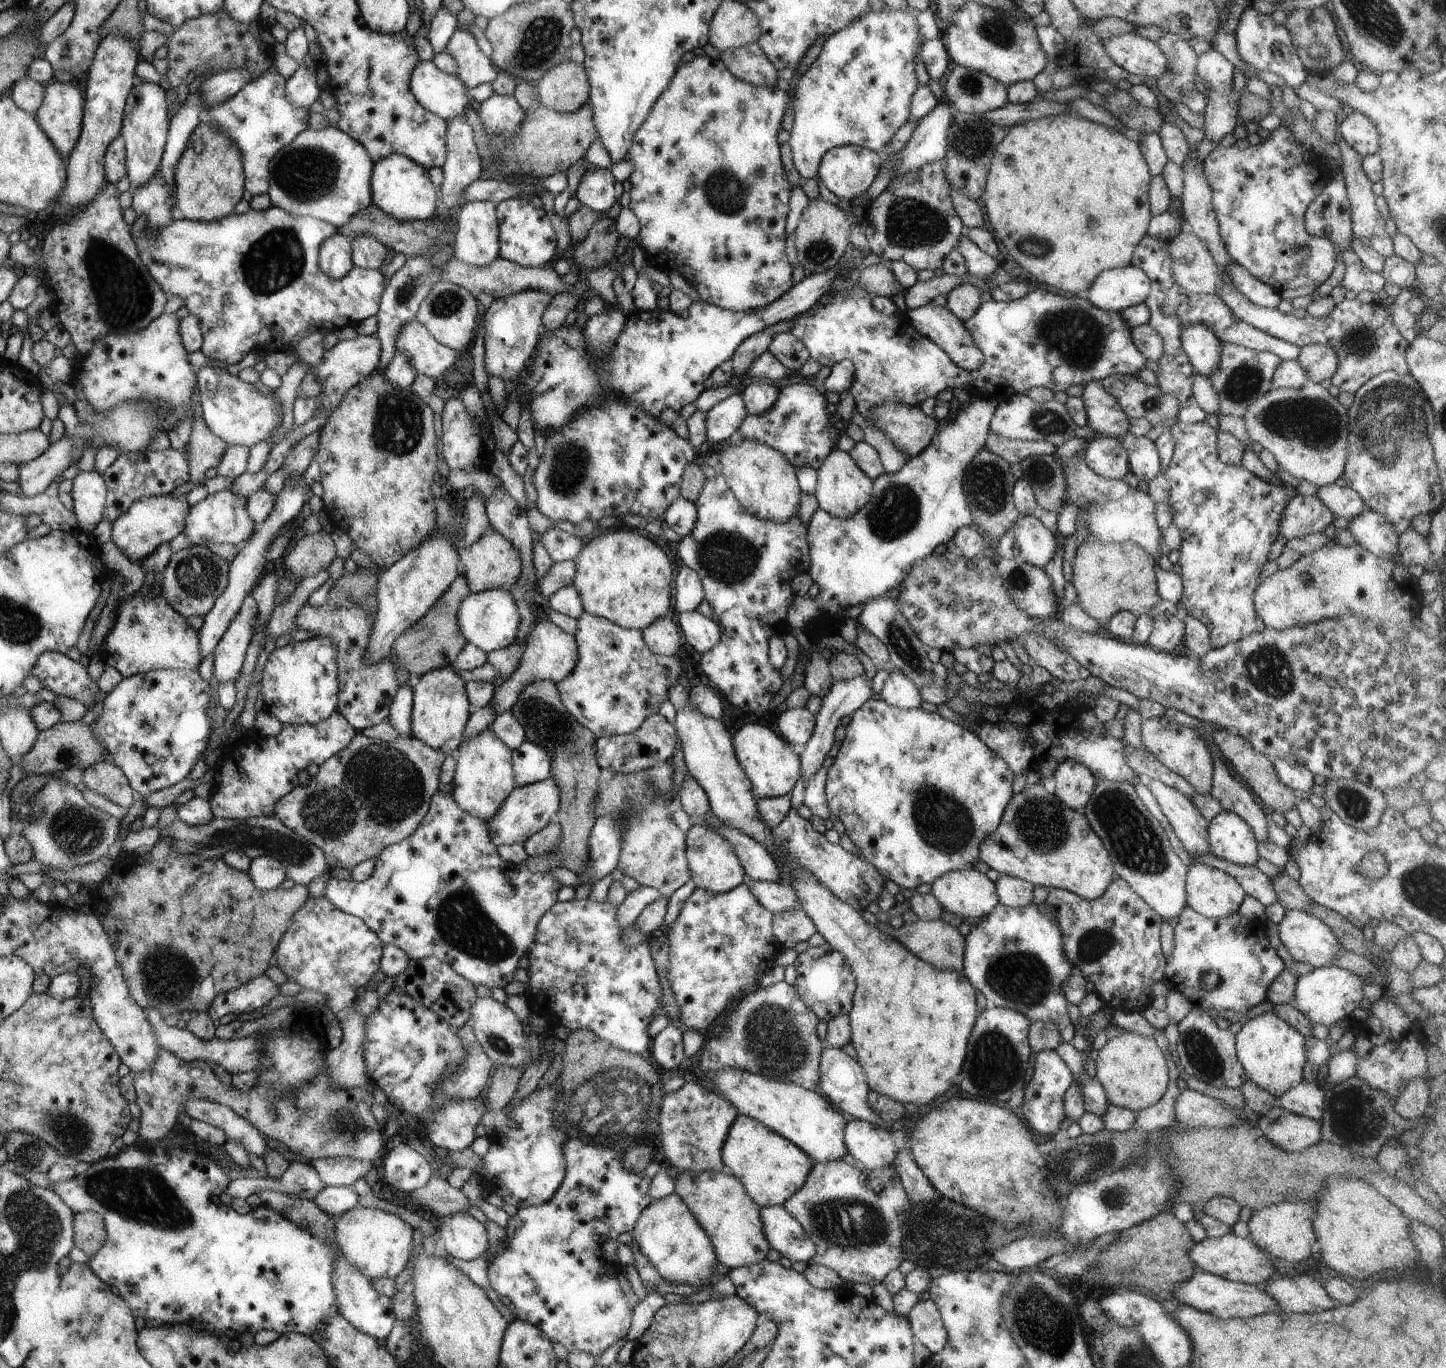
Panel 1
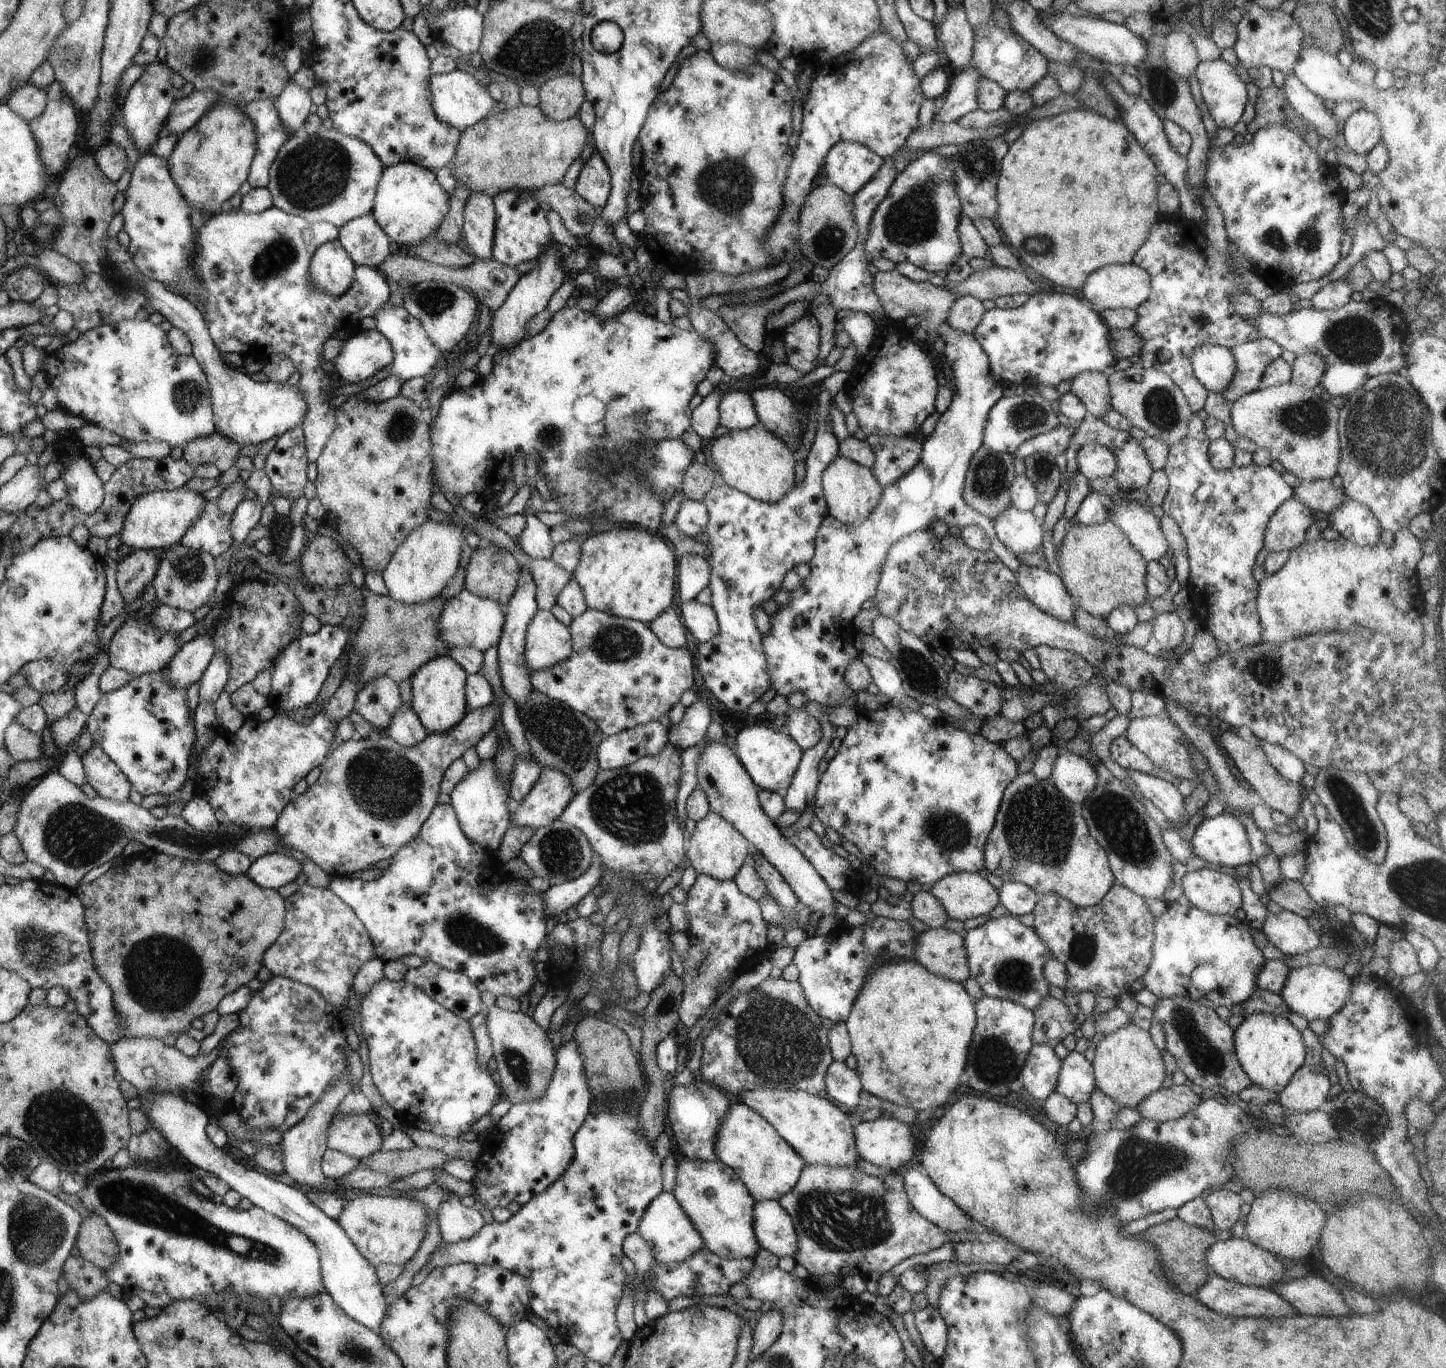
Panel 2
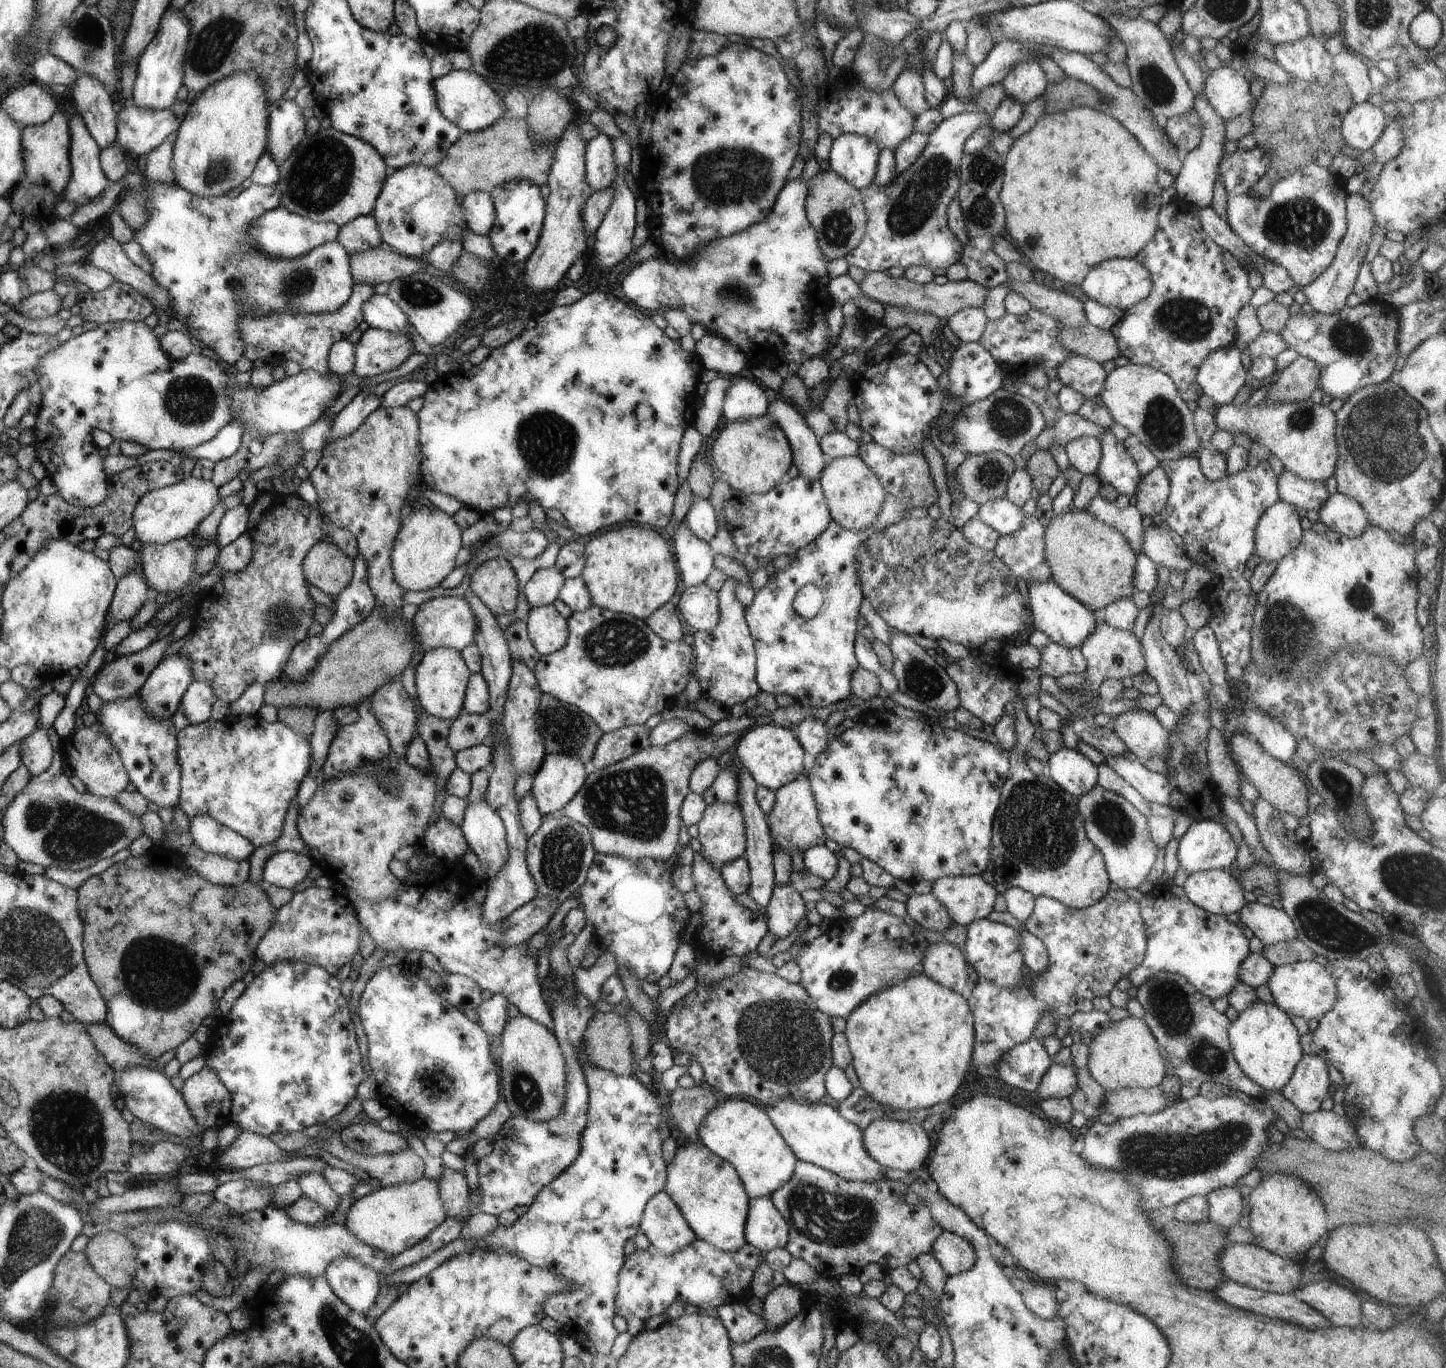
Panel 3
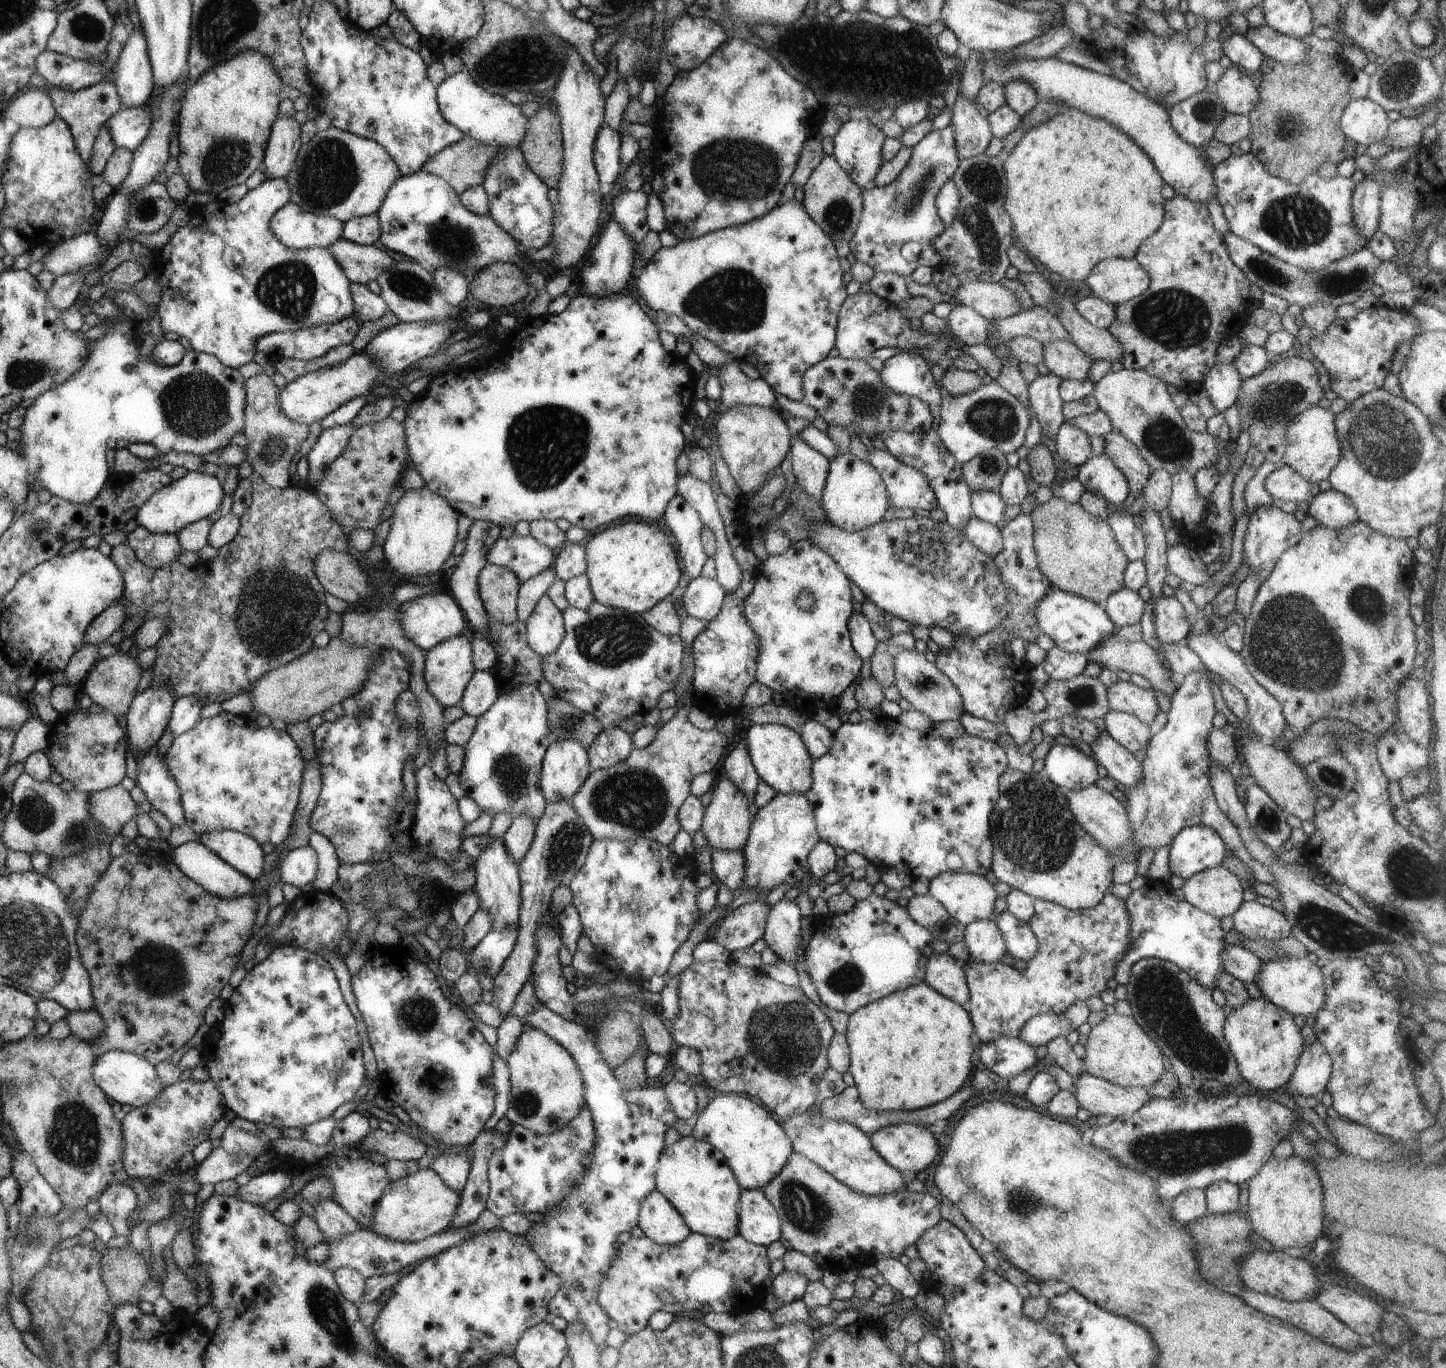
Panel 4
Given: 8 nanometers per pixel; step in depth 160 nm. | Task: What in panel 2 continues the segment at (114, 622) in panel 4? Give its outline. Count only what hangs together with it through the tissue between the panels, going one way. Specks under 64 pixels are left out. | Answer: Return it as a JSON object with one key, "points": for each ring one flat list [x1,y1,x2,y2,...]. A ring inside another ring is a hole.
{"points":[[133,551,117,564,117,586,126,605,132,604,155,577,160,557,152,551]]}

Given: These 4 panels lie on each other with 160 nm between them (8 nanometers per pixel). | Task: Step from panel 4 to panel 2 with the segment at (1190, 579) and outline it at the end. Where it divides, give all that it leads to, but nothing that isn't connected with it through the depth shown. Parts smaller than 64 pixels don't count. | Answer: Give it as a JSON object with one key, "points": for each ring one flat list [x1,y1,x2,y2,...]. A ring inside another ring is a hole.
{"points":[[1118,494,1113,498,1113,506,1110,507,1113,511,1109,520,1112,521,1123,534,1128,537,1132,546,1148,561,1158,561,1159,558,1166,555,1169,549,1166,535,1161,527,1161,519,1152,513,1151,507,1148,504,1140,504,1136,501,1120,502,1120,497,1125,497,1125,494]]}

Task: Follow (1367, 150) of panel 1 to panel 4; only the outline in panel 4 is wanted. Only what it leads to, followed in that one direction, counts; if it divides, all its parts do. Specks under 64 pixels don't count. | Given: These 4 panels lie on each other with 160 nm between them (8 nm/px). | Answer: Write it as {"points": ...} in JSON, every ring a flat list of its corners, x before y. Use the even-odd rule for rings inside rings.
{"points":[[1365,97,1354,99,1346,105,1340,128,1356,144,1369,146,1385,138,1390,123,1387,112]]}

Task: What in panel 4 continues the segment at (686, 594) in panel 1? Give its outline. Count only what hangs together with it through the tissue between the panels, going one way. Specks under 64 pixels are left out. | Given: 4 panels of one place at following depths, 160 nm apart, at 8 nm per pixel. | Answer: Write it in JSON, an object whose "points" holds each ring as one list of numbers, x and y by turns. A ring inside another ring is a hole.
{"points":[[677,494,668,502,662,519,678,542,678,558,682,570,686,571,691,579,696,578,708,560,701,541,704,526,700,515,682,495]]}

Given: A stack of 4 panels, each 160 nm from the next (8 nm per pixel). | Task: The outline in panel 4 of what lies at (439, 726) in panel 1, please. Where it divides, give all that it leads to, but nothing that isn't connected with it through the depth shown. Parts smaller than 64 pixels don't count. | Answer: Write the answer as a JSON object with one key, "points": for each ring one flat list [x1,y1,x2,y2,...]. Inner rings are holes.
{"points":[[463,633,458,637,447,638,446,641,425,651,423,677,428,690,444,708,459,704,475,672,474,648,470,638]]}

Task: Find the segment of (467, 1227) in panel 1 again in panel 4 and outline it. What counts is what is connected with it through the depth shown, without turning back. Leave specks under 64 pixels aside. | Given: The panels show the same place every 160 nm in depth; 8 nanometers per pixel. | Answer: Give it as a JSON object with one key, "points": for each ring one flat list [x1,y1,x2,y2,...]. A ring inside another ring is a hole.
{"points":[[447,1148,445,1152,433,1159,429,1167,435,1170,436,1174,439,1174,453,1189,462,1192,471,1167,467,1151,454,1153]]}

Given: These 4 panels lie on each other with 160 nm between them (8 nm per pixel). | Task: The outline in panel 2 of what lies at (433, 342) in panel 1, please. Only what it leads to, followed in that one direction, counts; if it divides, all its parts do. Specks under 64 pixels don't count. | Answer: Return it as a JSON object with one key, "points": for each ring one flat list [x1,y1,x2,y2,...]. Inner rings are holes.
{"points":[[390,299,373,317,376,323,375,329,379,330,394,347,395,360,388,366,388,374,404,381,412,377,425,377,435,367,436,361,444,358,442,351,431,341,419,319,414,318,402,305,393,305]]}

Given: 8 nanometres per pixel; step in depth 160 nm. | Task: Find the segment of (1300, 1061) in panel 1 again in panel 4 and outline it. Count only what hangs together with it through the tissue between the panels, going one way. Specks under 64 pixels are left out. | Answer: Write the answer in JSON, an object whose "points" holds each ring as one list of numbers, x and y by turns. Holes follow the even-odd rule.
{"points":[[1251,997,1237,1009,1232,1009,1226,1017,1223,1033,1232,1056,1236,1059,1238,1070,1243,1080,1248,1081,1254,1088,1270,1093,1286,1087,1293,1072,1297,1069,1298,1057,1304,1050,1304,1038,1300,1033,1301,1027,1296,1024,1294,1016,1288,1011,1276,1006,1268,999]]}

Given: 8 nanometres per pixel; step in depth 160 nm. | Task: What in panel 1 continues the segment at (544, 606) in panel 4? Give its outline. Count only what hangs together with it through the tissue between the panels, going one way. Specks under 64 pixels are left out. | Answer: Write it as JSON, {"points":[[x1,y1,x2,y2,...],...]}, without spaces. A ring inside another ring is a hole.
{"points":[[539,620,531,628,525,642,524,652,522,653,518,668,513,675,508,676,503,683,495,687,495,693,491,702,495,705,495,713,501,715,509,711,518,700,530,683,534,681,549,680,553,683,562,681,564,677,570,676,579,662,579,651,575,635,563,631,556,623,549,620],[356,734,347,748,319,766,318,774,308,785,296,787,282,798,275,806,274,816,302,840,321,848,331,869,338,866,352,871,360,862,378,858,387,846,398,844,415,833,430,812,431,798,443,789,441,775,446,758,443,750,428,746,412,734,398,735,390,742]]}

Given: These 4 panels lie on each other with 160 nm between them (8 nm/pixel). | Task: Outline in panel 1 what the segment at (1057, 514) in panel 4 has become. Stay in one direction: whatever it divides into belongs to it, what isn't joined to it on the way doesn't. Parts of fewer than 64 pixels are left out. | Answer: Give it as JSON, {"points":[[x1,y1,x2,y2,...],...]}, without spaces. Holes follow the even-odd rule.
{"points":[[1086,538,1077,546,1071,567,1077,603,1092,618,1103,623,1120,611,1130,611,1137,617,1148,614,1161,601,1157,589,1158,560,1132,541,1105,543]]}

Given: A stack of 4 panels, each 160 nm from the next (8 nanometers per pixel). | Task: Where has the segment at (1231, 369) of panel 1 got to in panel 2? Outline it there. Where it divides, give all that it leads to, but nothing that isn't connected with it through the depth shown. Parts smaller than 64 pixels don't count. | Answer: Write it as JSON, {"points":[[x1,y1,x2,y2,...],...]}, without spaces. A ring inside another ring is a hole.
{"points":[[1258,337,1231,348,1237,369,1232,382,1223,392,1223,397,1232,404,1243,394,1256,391,1266,366,1281,357,1283,348,1268,337]]}

